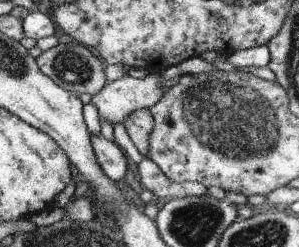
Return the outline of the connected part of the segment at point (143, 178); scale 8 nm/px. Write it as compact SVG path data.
M143 158L136 168L140 186L154 196L174 199L184 196L203 196L206 193L205 187L199 183L175 182L165 178L160 168L150 159Z

